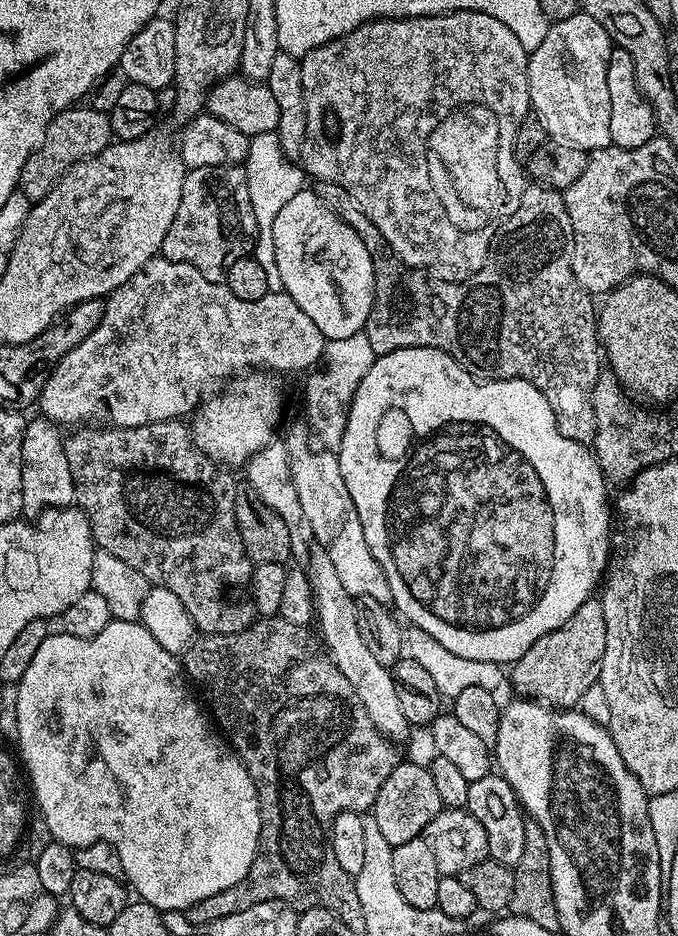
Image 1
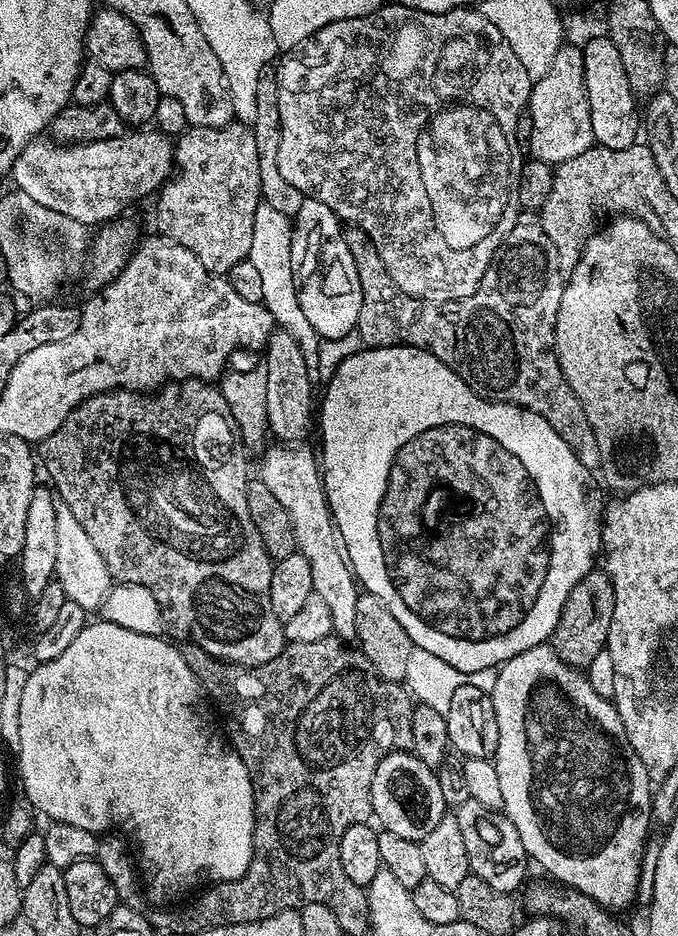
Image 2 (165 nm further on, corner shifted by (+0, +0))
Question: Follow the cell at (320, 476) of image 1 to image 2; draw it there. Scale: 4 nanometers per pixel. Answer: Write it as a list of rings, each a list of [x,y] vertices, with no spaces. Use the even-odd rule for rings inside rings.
[[[283,330],[273,331],[266,345],[268,361],[263,361],[266,370],[266,414],[268,431],[280,442],[304,442],[308,431],[314,428],[314,400],[312,384],[314,378],[306,374],[306,361],[302,358],[302,346]]]

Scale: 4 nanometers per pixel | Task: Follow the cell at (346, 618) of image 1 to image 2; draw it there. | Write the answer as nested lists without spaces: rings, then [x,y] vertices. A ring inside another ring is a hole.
[[[288,442],[275,445],[260,460],[258,479],[266,482],[266,487],[274,493],[274,498],[286,506],[286,514],[290,514],[290,522],[294,526],[294,538],[298,551],[310,562],[310,578],[312,591],[322,597],[330,609],[330,622],[333,633],[345,642],[356,639],[356,619],[358,618],[358,598],[362,594],[358,581],[348,563],[347,555],[342,547],[336,521],[332,519],[332,511],[324,493],[322,468],[312,457],[308,446],[293,446]]]

